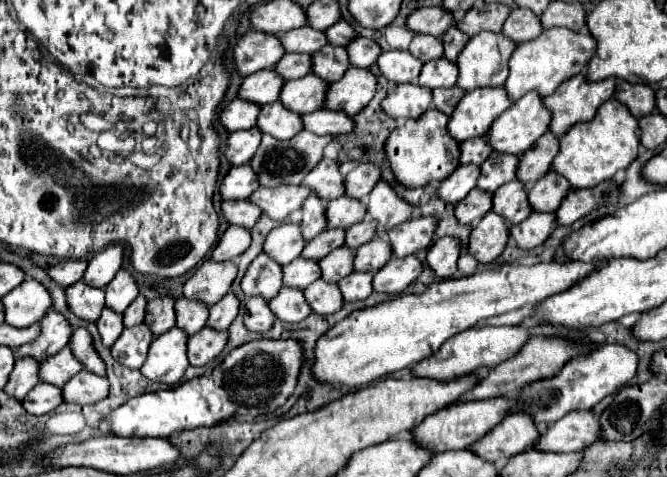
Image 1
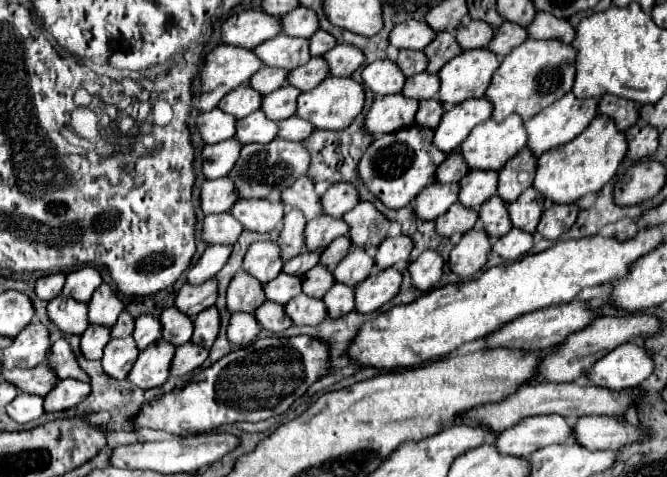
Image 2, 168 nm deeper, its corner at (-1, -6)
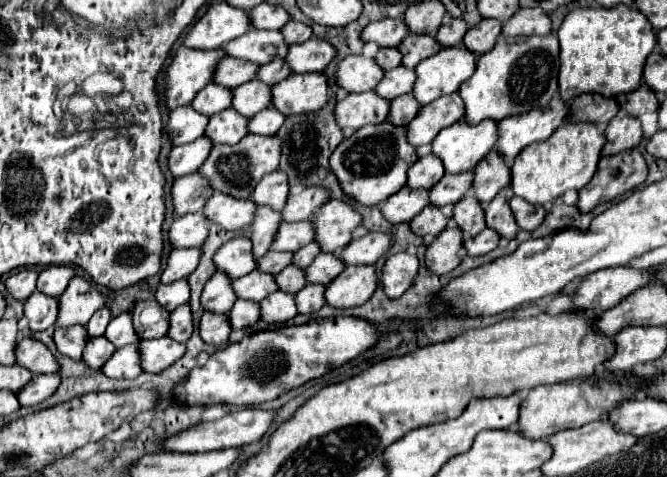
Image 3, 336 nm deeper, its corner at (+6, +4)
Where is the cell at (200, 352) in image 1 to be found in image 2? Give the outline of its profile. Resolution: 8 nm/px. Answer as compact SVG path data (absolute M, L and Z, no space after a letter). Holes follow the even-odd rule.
M190 342L176 346L174 358L170 362L170 376L184 376L196 370L206 358L208 358L208 350L204 350L202 346L192 346Z

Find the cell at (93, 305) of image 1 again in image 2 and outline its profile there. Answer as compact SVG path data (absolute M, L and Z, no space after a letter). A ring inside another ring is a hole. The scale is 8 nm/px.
M62 294L48 302L48 318L66 334L82 334L88 328L88 310L84 302L72 302Z

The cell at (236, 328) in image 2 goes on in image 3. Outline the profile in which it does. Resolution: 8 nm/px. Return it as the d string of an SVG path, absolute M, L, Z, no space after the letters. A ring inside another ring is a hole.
M205 312L201 318L201 324L199 324L199 334L207 344L221 346L223 342L229 340L229 334L231 334L229 320L225 320L225 316Z

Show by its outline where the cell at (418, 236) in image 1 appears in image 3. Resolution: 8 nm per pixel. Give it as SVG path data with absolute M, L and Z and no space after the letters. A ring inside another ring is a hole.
M369 232L367 236L353 240L339 258L345 264L375 264L383 254L387 254L391 236L387 232Z

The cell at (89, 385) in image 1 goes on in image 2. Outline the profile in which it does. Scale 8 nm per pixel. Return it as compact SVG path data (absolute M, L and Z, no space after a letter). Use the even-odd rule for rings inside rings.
M58 380L56 386L44 396L44 410L46 412L70 410L88 396L88 390L90 390L90 386L86 382Z

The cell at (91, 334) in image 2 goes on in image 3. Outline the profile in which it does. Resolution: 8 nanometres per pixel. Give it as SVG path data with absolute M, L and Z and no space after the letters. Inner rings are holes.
M81 324L69 326L69 328L57 328L53 338L55 338L57 350L73 360L81 358L81 352L85 348L85 340L89 340L89 336L85 336L85 326L81 326Z

